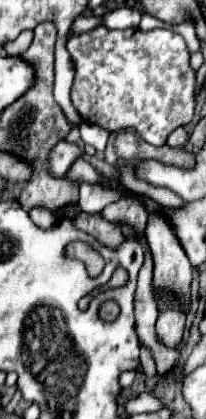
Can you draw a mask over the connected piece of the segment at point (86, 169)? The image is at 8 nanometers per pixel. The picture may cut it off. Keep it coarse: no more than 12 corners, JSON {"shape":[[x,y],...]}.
{"shape":[[83,157],[67,171],[69,181],[99,183],[99,173]]}

